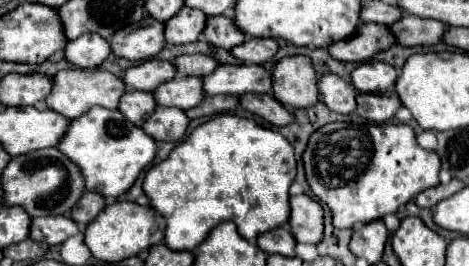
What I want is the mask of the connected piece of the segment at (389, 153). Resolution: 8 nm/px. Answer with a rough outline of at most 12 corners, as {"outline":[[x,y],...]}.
{"outline":[[406,124],[318,128],[304,168],[336,228],[440,184]]}

